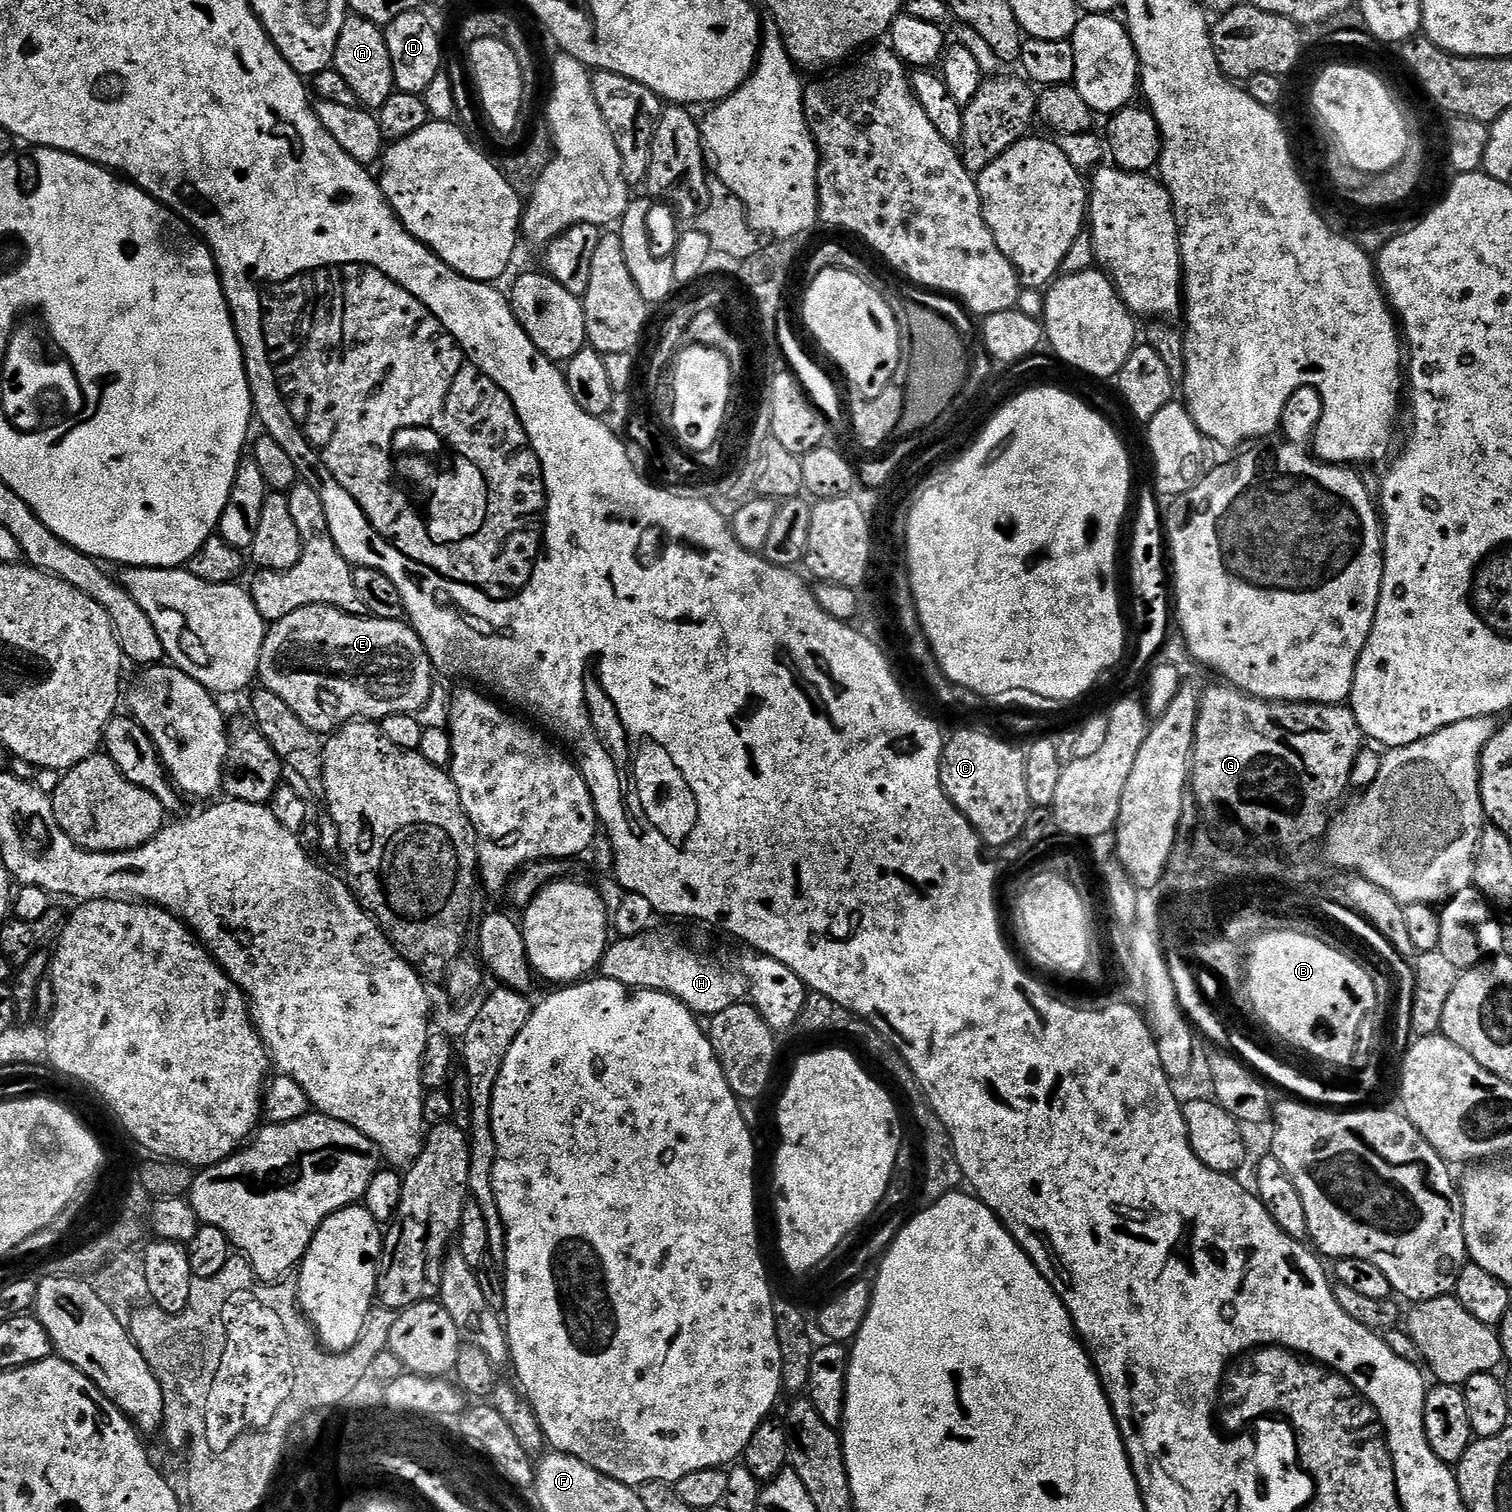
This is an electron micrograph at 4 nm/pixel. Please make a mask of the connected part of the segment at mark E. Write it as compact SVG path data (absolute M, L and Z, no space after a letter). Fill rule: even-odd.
M315 604L314 606L304 606L299 610L291 611L280 620L273 621L267 632L264 635L262 654L259 658L259 670L257 672L259 683L263 689L273 692L276 696L280 696L291 710L300 718L305 726L321 736L329 736L333 734L342 725L351 723L355 719L368 719L373 722L379 722L386 717L400 713L416 713L422 706L426 704L427 698L430 696L430 690L434 683L434 669L430 662L429 655L425 652L425 647L422 646L422 640L418 638L418 634L407 621L403 619L378 619L371 615L363 616L348 615L345 611L340 611L336 607L328 607L325 604ZM312 665L328 666L329 670L320 672L311 668ZM342 686L342 693L332 693L333 690L338 690Z

